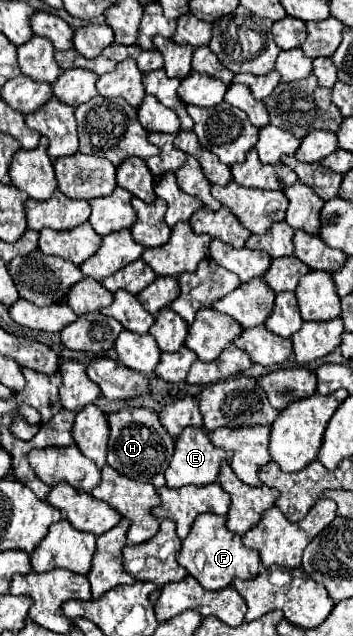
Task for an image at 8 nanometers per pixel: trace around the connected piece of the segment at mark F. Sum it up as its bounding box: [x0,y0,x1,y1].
[177,513,263,591]

